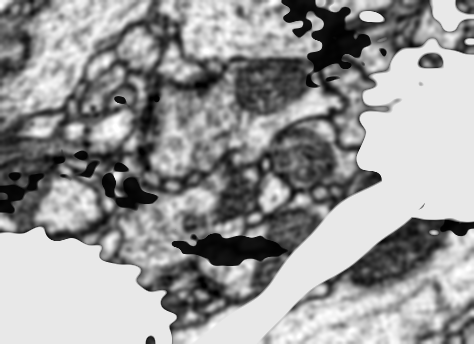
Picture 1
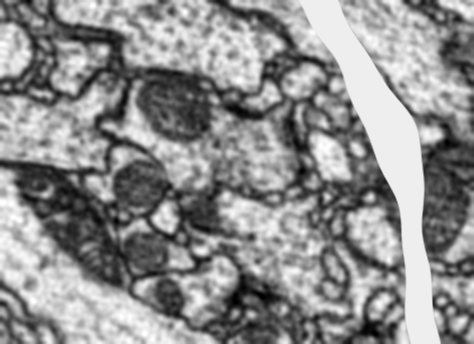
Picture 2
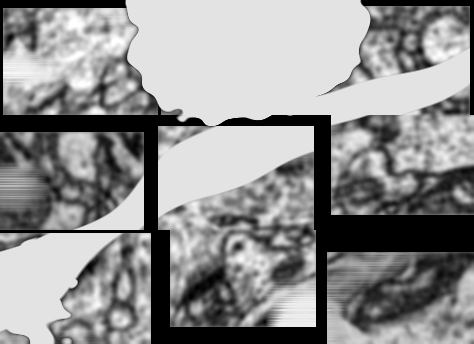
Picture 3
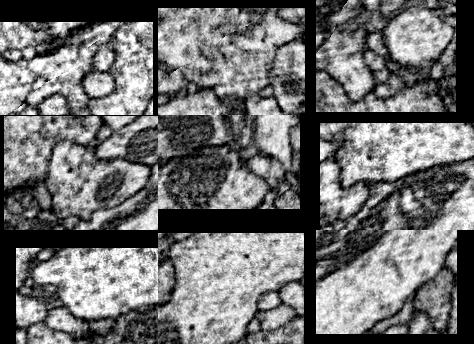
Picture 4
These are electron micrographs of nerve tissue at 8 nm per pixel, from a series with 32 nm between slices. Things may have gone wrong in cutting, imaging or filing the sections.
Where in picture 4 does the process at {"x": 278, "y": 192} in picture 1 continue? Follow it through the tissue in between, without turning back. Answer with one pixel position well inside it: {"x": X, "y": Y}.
{"x": 262, "y": 114}

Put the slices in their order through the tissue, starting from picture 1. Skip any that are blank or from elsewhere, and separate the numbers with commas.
1, 2, 3, 4

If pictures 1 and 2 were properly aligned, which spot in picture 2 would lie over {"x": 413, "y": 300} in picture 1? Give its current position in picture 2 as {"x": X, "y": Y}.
{"x": 59, "y": 283}

